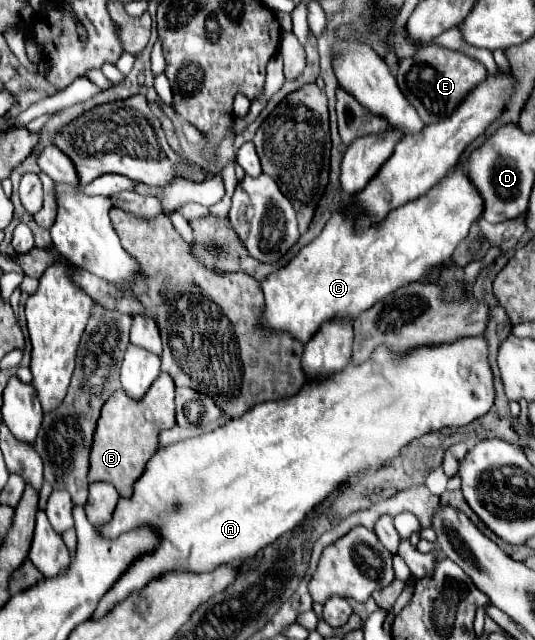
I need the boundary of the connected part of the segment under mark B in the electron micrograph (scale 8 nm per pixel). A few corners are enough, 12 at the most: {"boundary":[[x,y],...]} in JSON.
{"boundary":[[165,372],[143,399],[115,391],[101,407],[89,481],[129,497],[175,425]]}

